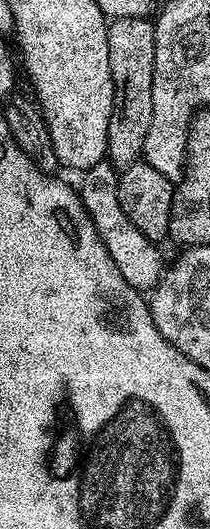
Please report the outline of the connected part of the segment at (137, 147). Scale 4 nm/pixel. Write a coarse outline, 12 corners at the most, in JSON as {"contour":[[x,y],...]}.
{"contour":[[110,20],[107,159],[140,160],[153,118],[155,24]]}

